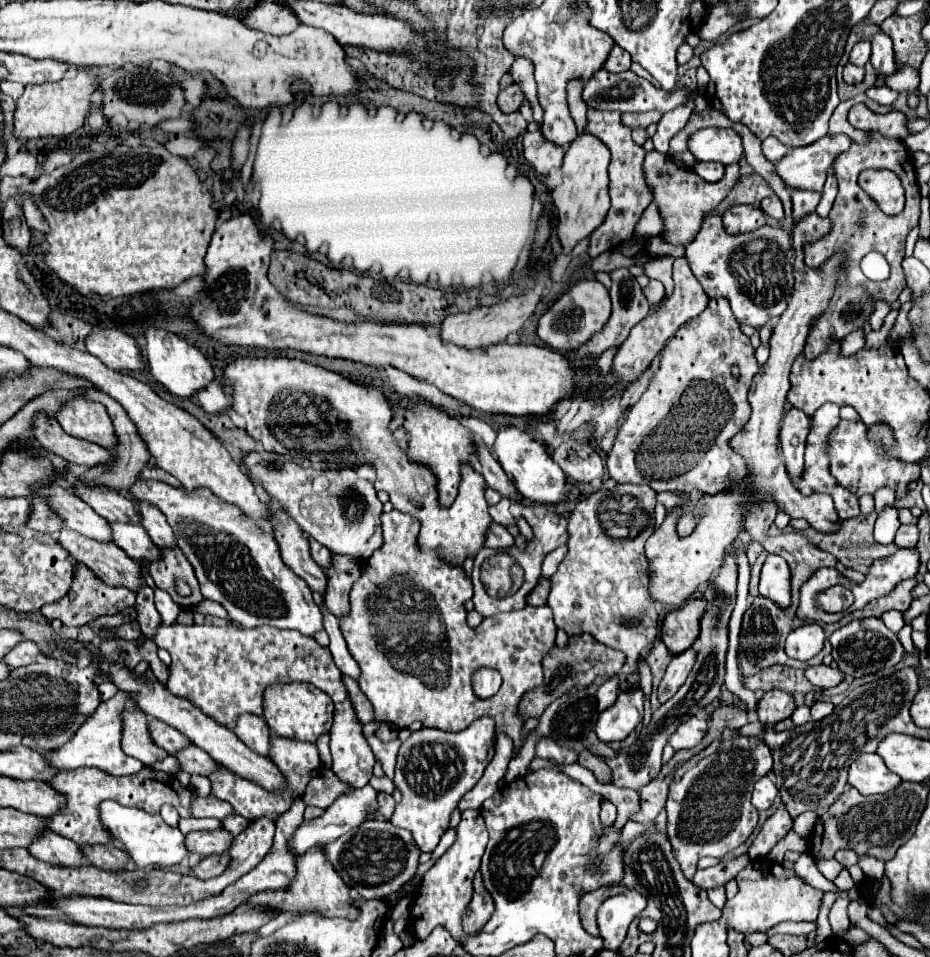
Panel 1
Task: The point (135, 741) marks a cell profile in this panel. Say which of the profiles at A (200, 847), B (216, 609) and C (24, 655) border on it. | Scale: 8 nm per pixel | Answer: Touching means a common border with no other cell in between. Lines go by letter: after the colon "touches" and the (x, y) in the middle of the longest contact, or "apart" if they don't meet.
A: apart
B: apart
C: apart

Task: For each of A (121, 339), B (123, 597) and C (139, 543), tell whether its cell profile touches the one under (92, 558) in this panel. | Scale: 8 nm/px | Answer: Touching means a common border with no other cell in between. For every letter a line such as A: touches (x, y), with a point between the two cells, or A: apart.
A: apart
B: touches (102, 580)
C: touches (124, 552)

